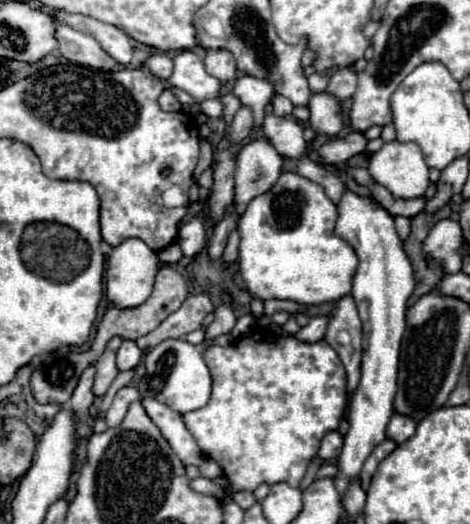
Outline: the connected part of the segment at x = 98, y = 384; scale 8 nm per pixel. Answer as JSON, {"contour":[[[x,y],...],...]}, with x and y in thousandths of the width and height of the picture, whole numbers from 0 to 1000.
{"contour":[[[255,643],[234,647],[234,655],[226,658],[226,670],[221,670],[221,674],[213,677],[213,685],[204,689],[204,723],[200,723],[196,746],[200,746],[200,754],[209,754],[209,758],[217,758],[217,754],[230,746],[234,731],[238,731],[243,719],[251,716],[247,670],[243,670],[243,666],[251,666],[255,655],[260,655]]]}

